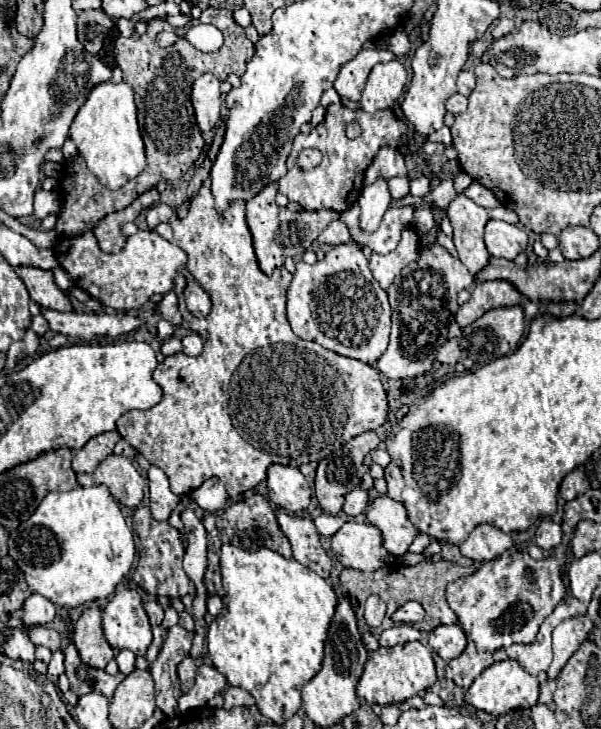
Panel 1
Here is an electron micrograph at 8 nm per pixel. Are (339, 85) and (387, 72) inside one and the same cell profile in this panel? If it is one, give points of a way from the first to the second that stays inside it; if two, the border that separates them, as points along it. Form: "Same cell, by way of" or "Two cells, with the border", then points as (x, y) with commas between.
Two cells, with the border (359, 101), (361, 99), (367, 78), (369, 77), (371, 70), (377, 64), (383, 62), (390, 62), (391, 60), (396, 59)

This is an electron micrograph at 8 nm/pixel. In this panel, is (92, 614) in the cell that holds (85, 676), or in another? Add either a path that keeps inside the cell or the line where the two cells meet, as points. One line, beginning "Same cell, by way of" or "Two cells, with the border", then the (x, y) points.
Two cells, with the border (73, 625), (74, 638), (72, 641), (79, 651), (81, 660), (93, 668), (104, 671)

